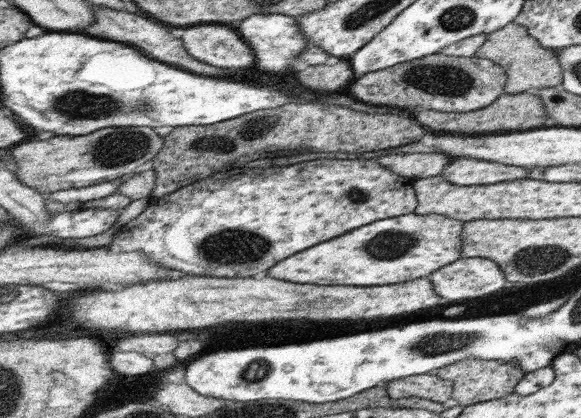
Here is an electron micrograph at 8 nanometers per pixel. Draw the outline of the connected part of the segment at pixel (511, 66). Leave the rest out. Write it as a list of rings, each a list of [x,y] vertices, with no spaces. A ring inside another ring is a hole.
[[[512,22],[500,28],[500,31],[492,32],[492,35],[488,35],[487,42],[479,48],[477,57],[493,60],[506,69],[508,94],[524,92],[530,88],[556,87],[563,83],[563,67],[558,53],[544,48],[525,25]]]

